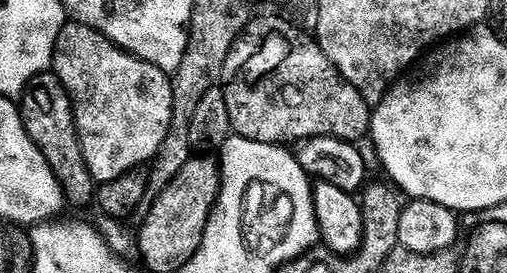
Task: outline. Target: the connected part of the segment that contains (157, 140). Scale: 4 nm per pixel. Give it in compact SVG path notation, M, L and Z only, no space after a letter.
M61 37L52 55L51 69L56 70L55 81L64 89L72 102L72 115L76 121L76 134L80 138L84 163L88 166L93 179L100 184L117 182L131 175L135 166L151 163L166 140L166 132L172 123L172 99L167 93L155 94L152 90L140 86L140 82L128 71L125 59L114 52L111 45L103 41L91 42L88 38Z

